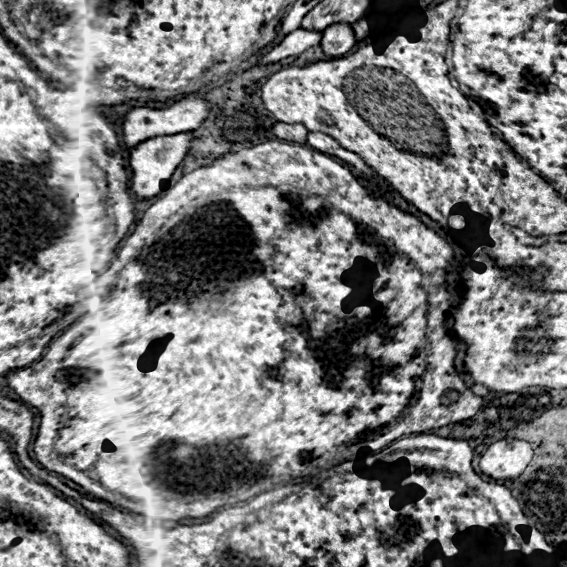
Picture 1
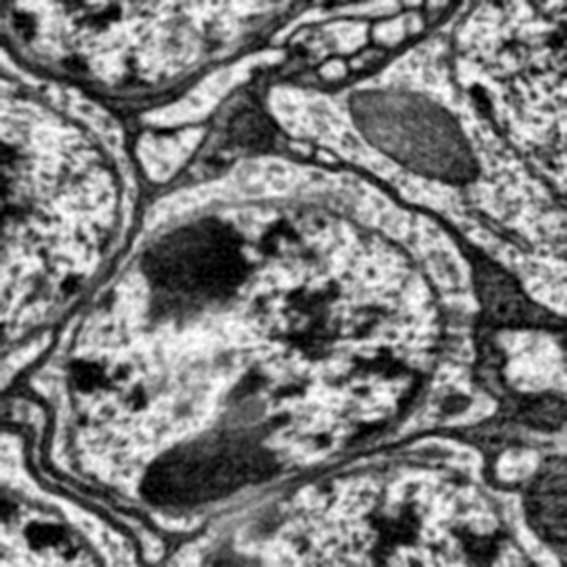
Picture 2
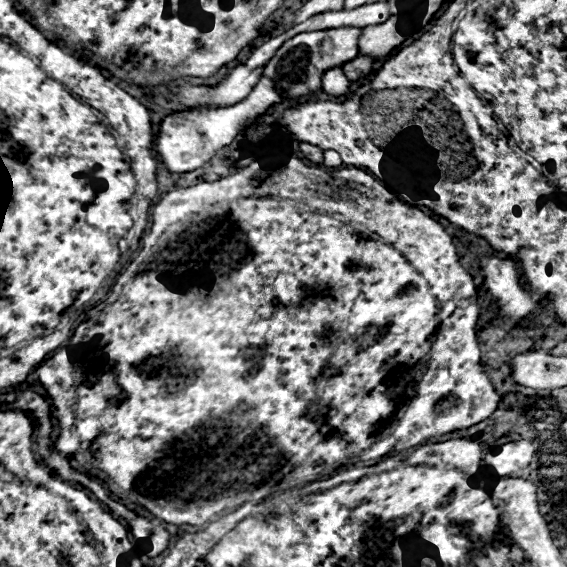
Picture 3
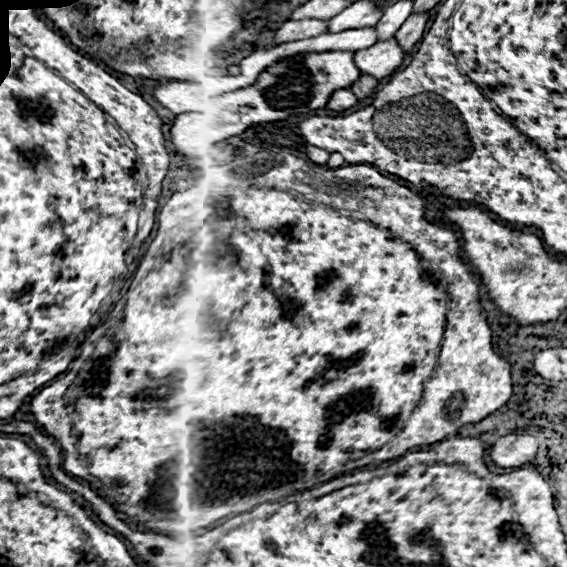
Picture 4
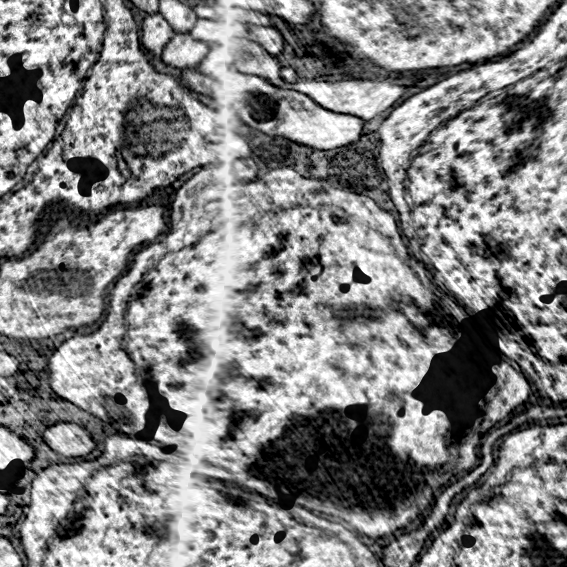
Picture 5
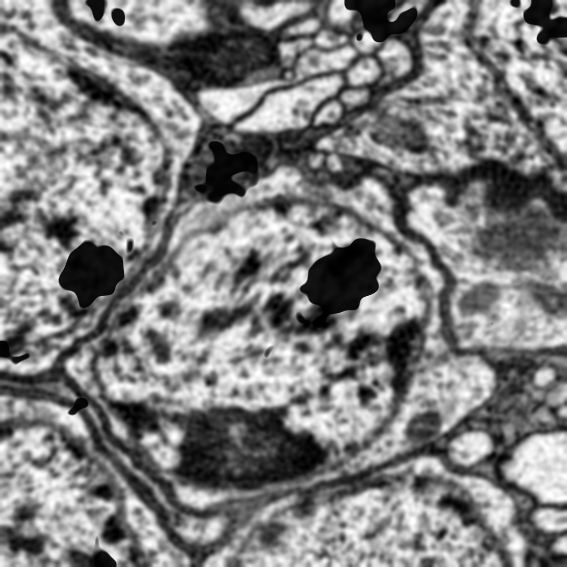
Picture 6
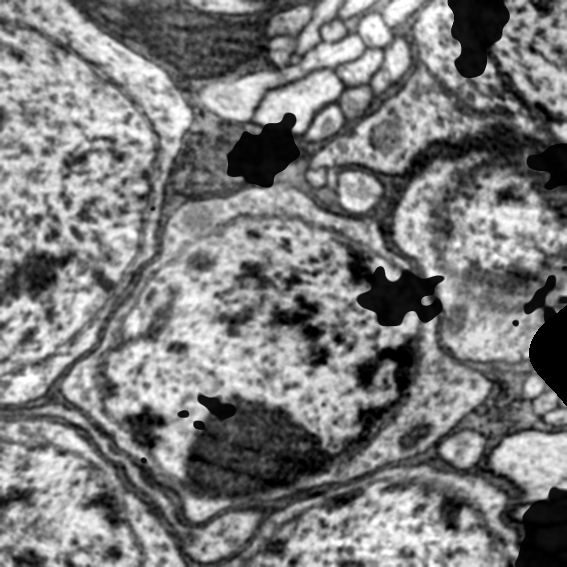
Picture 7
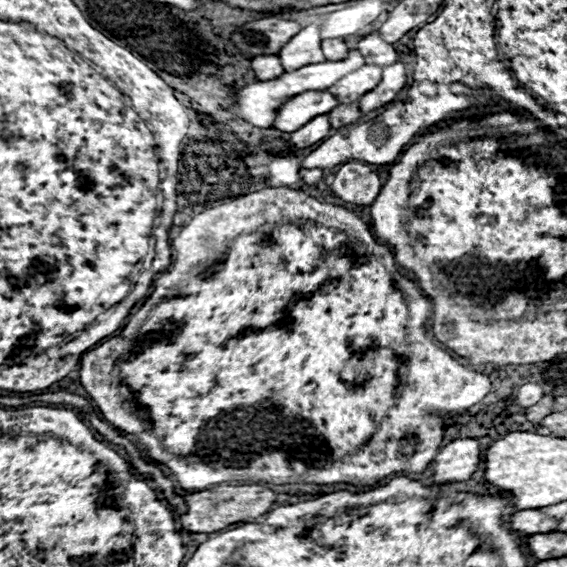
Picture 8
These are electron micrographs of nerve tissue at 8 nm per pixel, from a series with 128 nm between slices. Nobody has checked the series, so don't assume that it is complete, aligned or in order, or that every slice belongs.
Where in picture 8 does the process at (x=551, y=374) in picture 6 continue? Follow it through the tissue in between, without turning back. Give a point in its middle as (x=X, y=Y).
(x=528, y=395)

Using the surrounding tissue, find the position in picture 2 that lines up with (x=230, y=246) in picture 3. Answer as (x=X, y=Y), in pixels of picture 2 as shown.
(x=219, y=254)

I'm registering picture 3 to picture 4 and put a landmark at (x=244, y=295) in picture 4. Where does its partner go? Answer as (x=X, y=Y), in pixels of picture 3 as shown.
(x=244, y=301)

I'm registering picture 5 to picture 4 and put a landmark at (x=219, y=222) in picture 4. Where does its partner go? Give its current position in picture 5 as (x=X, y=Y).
(x=337, y=237)

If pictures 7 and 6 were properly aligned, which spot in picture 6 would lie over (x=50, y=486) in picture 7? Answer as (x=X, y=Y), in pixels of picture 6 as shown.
(x=58, y=470)

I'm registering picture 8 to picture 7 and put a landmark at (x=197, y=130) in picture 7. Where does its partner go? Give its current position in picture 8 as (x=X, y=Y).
(x=191, y=132)

